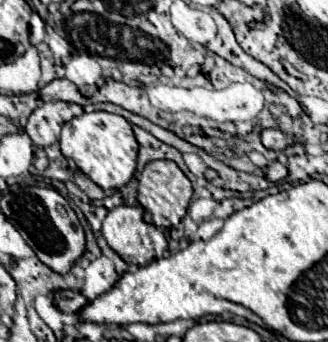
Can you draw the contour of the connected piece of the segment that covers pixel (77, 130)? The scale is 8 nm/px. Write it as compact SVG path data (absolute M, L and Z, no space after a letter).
M104 111L78 115L68 123L64 123L58 141L62 153L68 159L74 159L78 169L82 169L102 189L120 189L134 177L138 143L132 125L120 115L110 115Z

